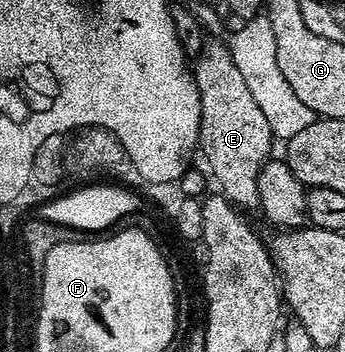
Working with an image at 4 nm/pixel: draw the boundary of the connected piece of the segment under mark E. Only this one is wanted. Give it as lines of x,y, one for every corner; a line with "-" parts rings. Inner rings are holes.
213,38
204,45
200,55
192,65
193,80
197,83
201,102
200,155
205,155
209,163
208,171
212,179
217,179
220,195
228,198
238,209
256,209
260,205
259,174
270,159
269,152
275,145
271,126
263,118
263,110
251,95
247,81
235,66
228,43
-
213,40
213,41
211,41
-
213,171
213,174
212,172

